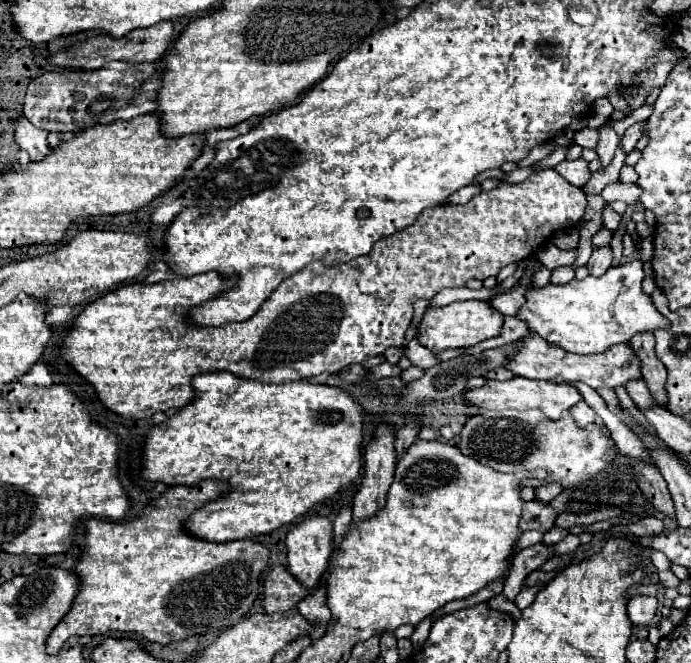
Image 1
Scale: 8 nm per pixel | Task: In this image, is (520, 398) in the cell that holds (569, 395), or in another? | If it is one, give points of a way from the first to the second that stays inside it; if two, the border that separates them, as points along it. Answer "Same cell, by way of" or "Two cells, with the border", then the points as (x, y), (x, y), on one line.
Same cell, by way of (544, 396)

